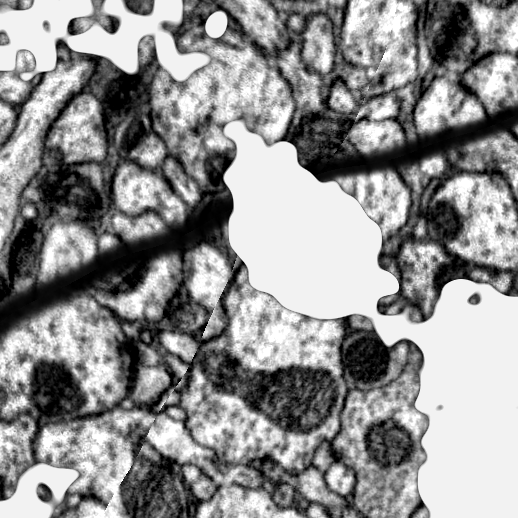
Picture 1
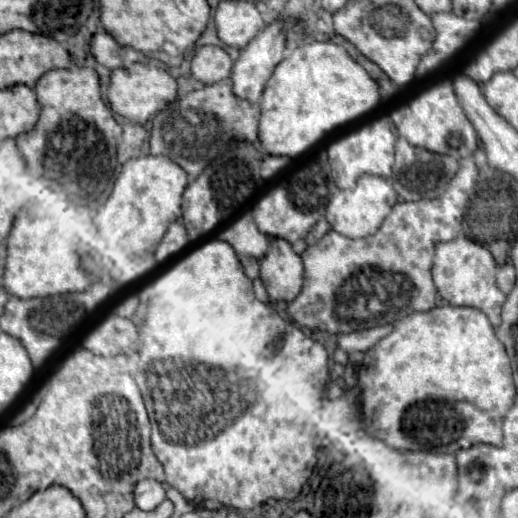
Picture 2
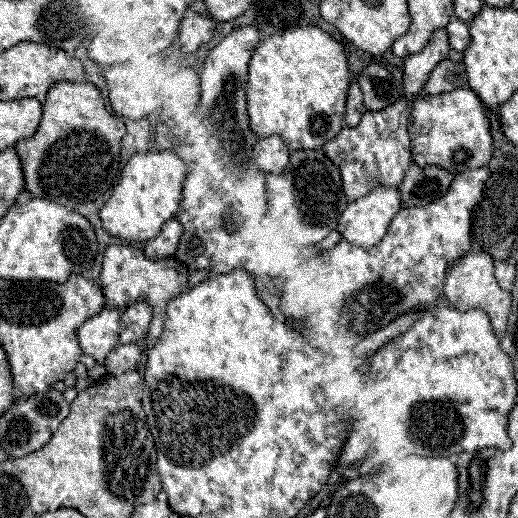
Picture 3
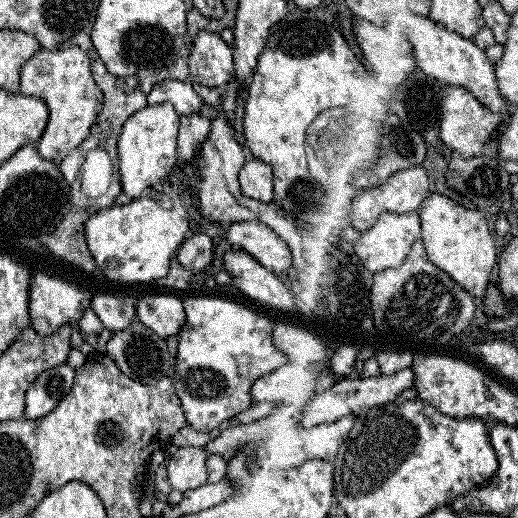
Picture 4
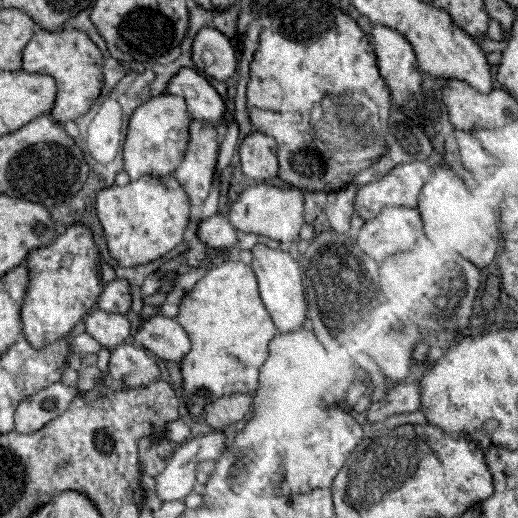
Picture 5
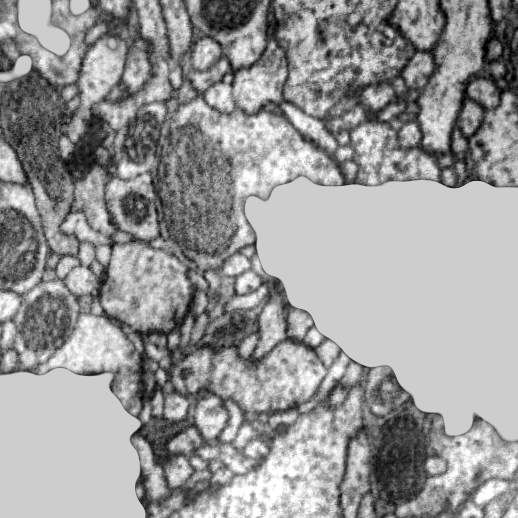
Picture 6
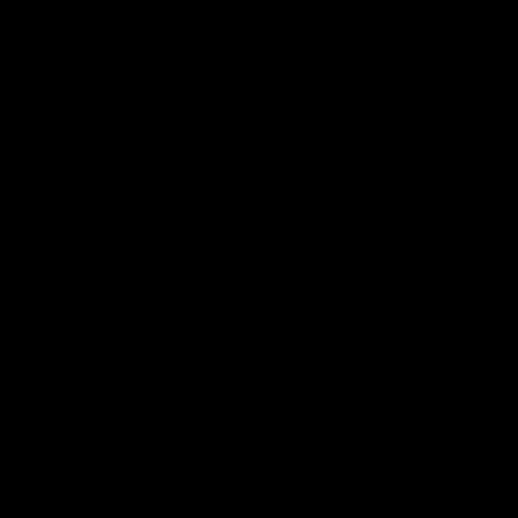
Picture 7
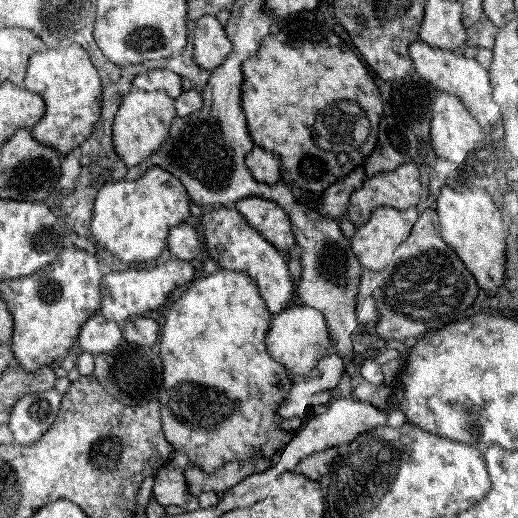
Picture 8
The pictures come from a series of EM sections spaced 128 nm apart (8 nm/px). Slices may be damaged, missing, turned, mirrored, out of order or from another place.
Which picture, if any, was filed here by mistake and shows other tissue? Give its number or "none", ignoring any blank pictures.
6

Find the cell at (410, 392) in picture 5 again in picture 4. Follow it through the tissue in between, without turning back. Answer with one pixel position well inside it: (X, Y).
(349, 396)

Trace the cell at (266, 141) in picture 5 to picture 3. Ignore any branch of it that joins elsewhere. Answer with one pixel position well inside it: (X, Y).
(272, 156)

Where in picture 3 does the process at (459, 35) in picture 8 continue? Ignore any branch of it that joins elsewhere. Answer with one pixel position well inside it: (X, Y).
(431, 9)

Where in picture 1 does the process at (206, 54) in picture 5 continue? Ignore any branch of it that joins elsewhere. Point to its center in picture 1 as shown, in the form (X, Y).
(318, 40)

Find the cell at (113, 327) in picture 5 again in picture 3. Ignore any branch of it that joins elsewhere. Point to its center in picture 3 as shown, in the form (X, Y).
(98, 337)

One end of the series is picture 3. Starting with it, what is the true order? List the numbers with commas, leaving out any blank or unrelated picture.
3, 2, 1, 8, 4, 5

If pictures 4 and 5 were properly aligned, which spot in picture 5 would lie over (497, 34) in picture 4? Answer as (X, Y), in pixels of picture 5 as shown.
(495, 35)

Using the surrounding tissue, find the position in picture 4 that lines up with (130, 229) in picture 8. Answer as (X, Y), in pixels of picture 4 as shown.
(127, 249)

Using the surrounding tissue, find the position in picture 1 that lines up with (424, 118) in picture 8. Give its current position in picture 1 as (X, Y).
(102, 115)

